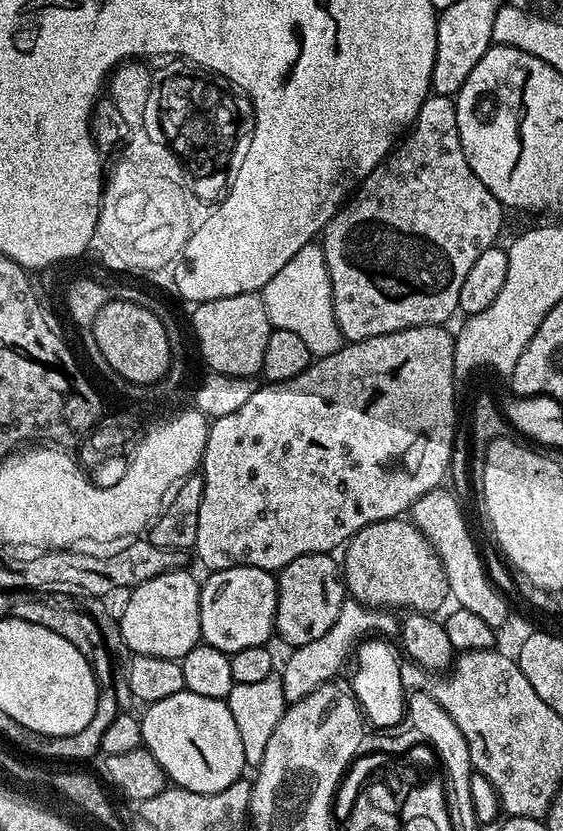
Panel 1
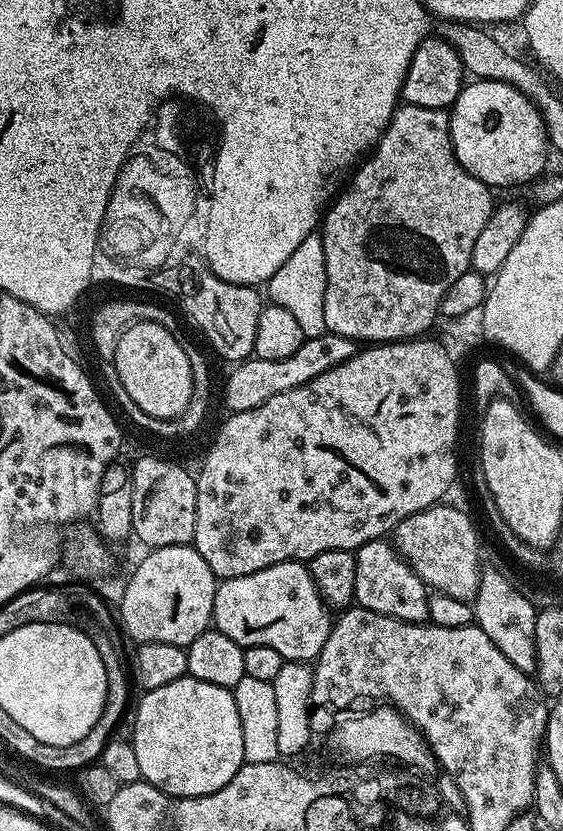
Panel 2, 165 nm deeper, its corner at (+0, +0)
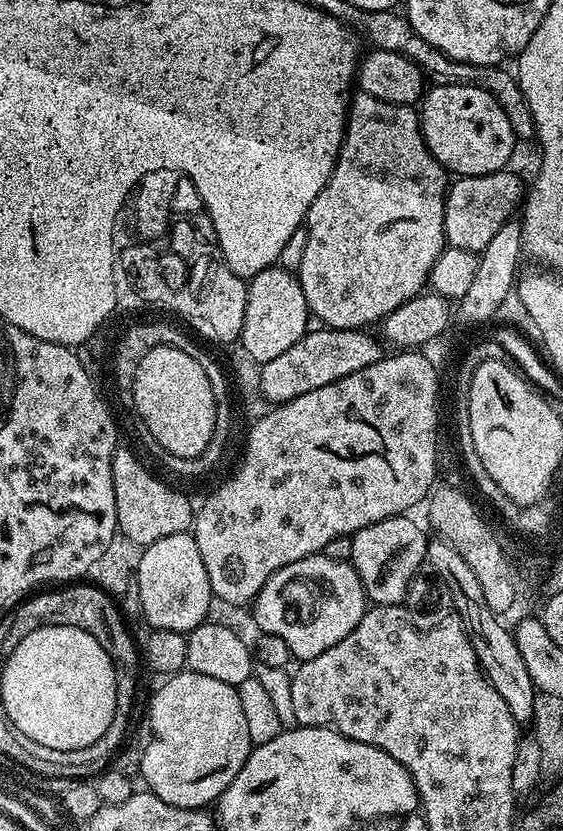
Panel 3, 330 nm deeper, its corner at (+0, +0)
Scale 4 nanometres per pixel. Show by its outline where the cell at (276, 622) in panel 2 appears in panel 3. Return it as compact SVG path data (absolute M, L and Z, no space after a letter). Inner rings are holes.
M317 554L279 568L264 583L250 611L260 632L278 634L290 646L293 657L303 662L318 658L330 646L338 646L346 634L356 629L366 611L366 597L349 561Z

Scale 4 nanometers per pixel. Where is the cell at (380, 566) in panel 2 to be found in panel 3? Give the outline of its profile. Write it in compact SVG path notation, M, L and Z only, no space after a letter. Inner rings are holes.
M411 515L391 516L382 522L374 522L362 530L353 532L352 568L364 587L365 597L373 605L403 604L408 587L416 573L421 571L428 555L430 536L412 521Z

